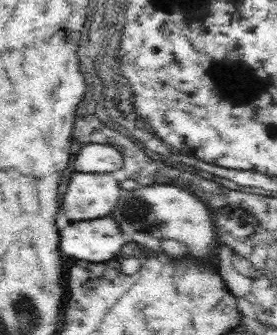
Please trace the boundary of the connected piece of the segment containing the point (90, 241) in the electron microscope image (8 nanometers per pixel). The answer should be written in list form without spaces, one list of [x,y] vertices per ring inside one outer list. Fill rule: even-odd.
[[[112,214],[101,220],[73,221],[59,234],[59,248],[65,252],[64,256],[71,256],[71,260],[105,262],[117,256],[127,243]]]

